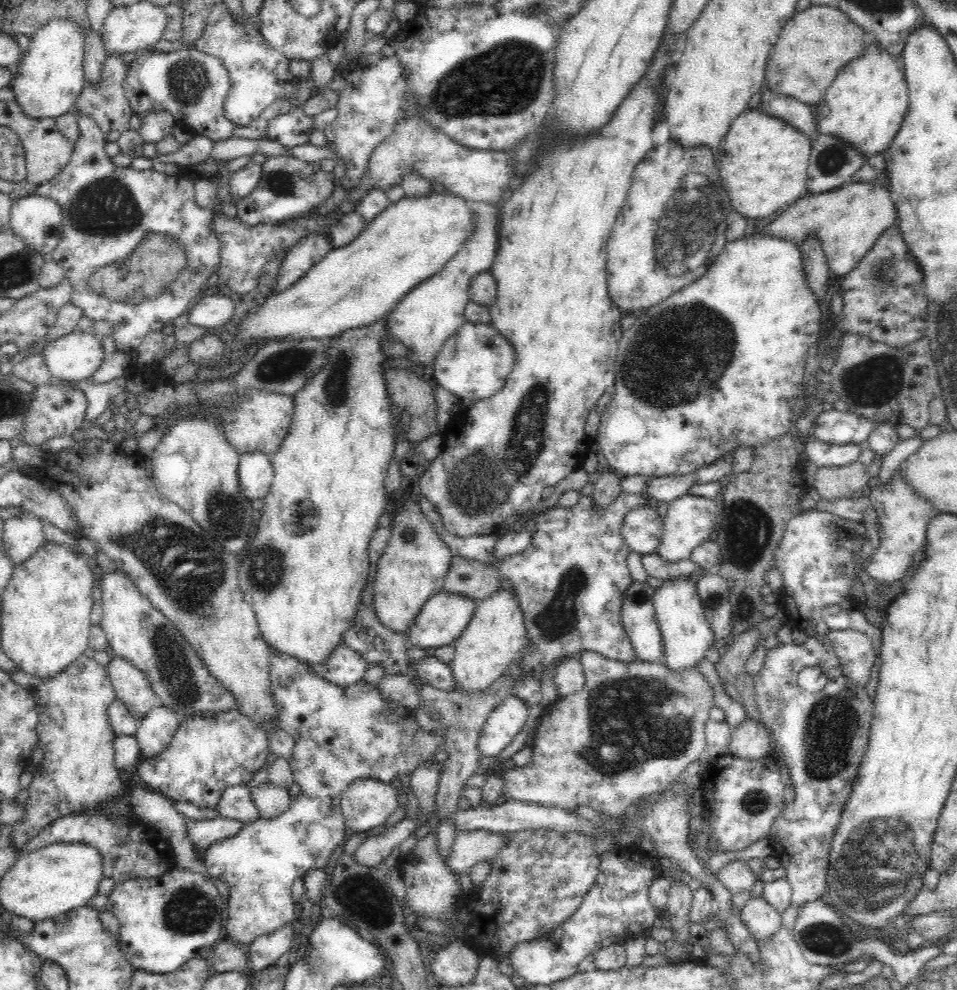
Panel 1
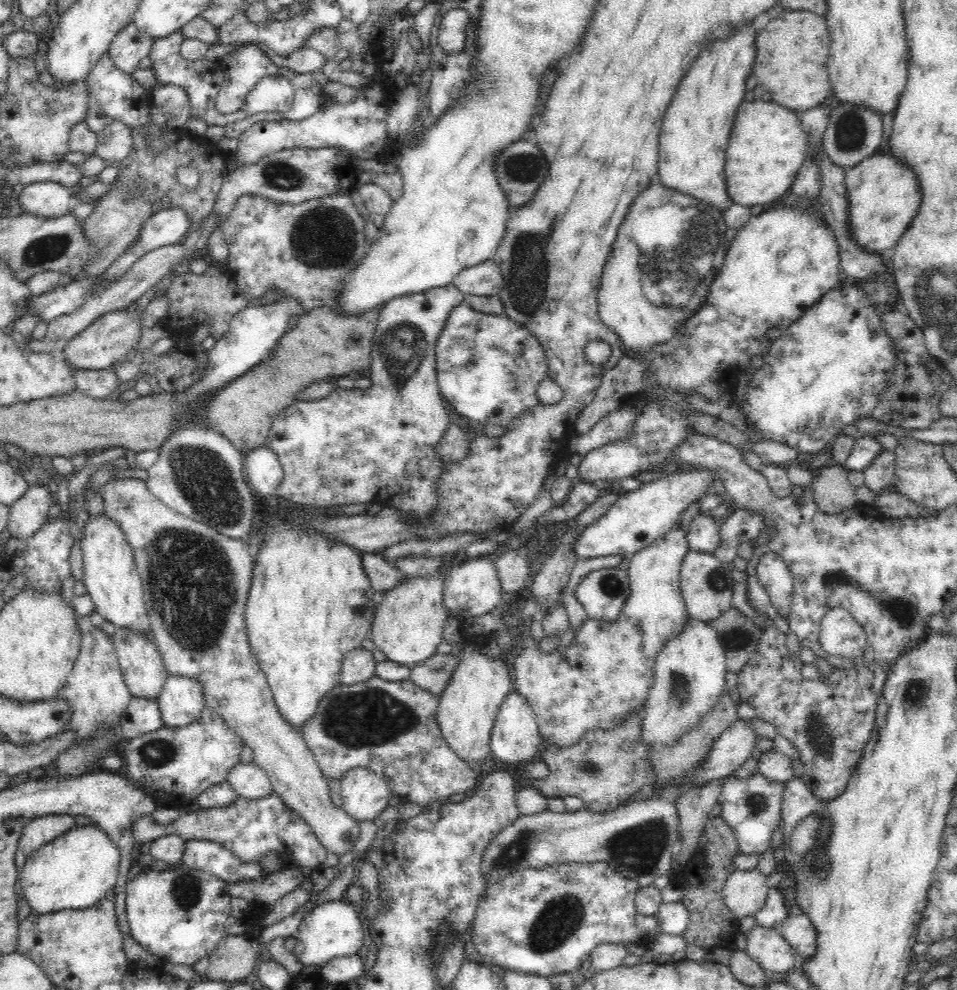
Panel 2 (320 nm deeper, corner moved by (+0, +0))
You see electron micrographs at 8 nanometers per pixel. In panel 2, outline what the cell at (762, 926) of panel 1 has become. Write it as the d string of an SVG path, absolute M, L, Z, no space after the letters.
M756 925L746 934L747 953L763 970L773 973L787 973L797 964L795 952L778 929Z

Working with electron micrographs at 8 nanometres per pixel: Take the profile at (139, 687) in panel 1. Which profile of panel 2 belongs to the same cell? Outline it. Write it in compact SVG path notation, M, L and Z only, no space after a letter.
M116 628L111 638L131 696L156 700L169 674L153 636L136 633L130 629Z

